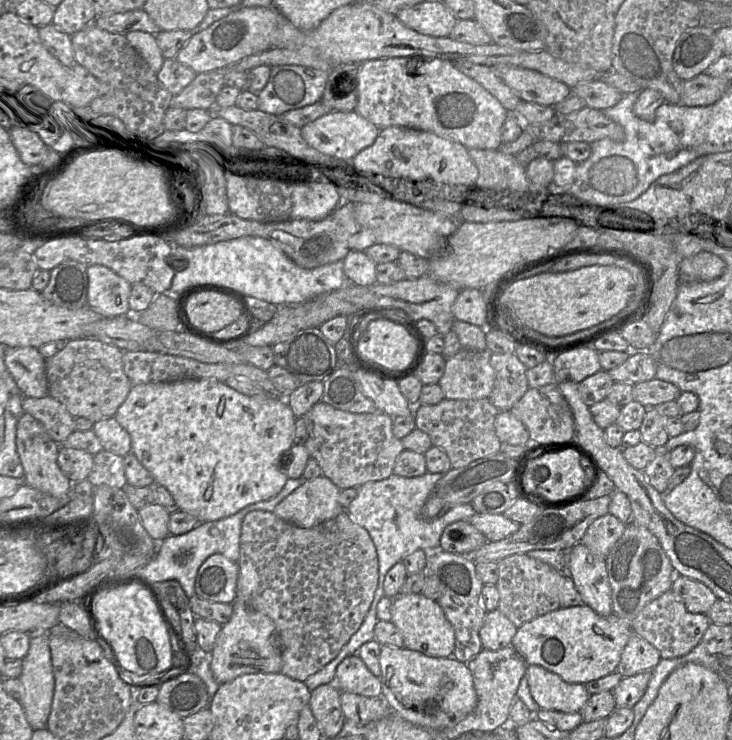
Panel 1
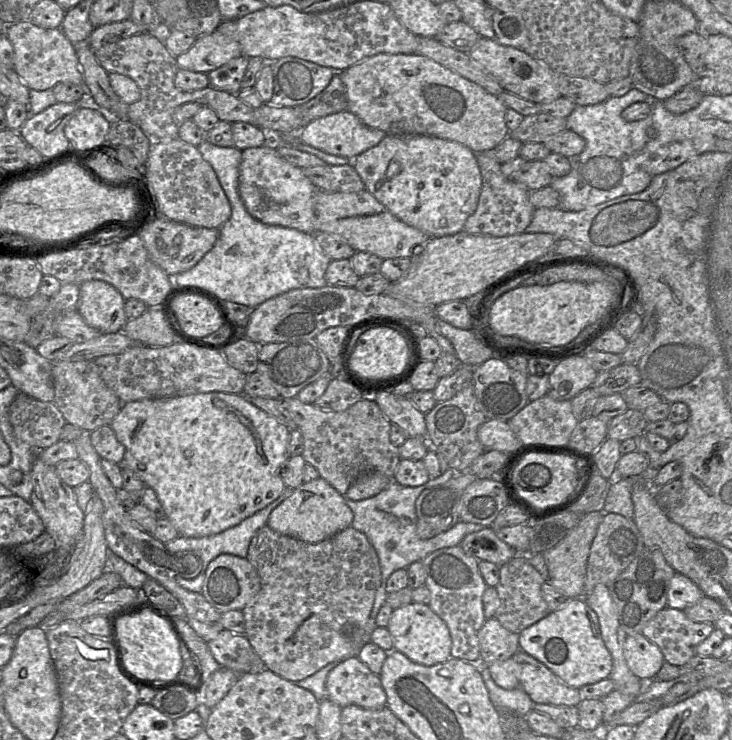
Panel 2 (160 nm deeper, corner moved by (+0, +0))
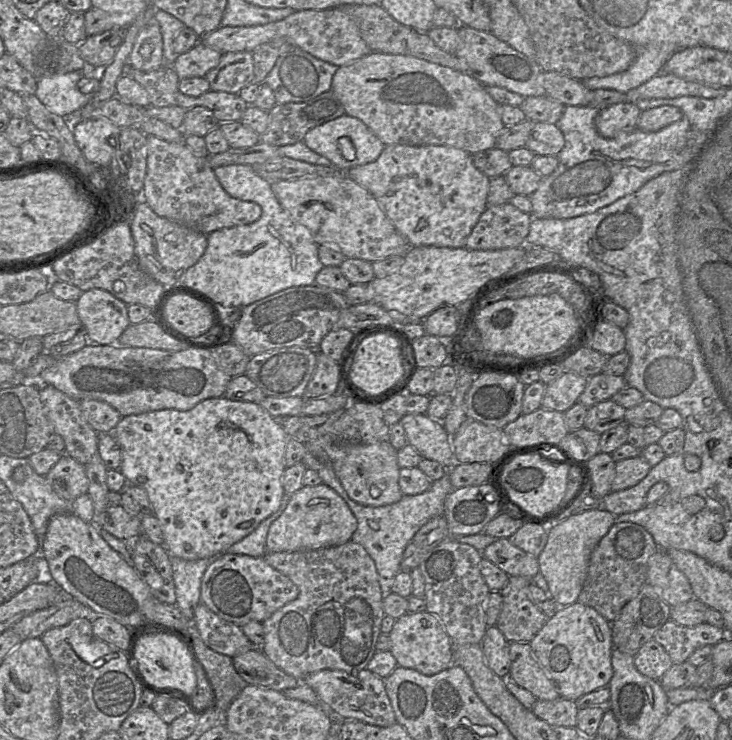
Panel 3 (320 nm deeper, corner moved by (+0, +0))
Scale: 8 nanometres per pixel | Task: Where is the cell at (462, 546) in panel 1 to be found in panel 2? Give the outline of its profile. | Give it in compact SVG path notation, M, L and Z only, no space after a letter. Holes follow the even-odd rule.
M492 527L466 535L459 546L478 561L487 561L499 567L519 554L514 548L500 540Z

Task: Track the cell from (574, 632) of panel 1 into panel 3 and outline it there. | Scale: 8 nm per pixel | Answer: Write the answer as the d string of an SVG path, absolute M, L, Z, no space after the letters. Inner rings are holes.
M579 601L557 608L529 645L560 697L576 701L587 693L609 686L613 676L612 627L594 608Z

